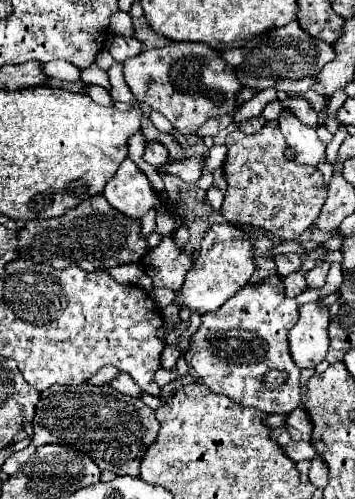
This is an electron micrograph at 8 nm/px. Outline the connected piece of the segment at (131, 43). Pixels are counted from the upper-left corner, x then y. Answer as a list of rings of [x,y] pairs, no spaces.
[[[115,37],[111,47],[109,47],[109,53],[115,61],[125,61],[129,57],[135,57],[143,51],[143,43],[137,41],[135,37]]]

